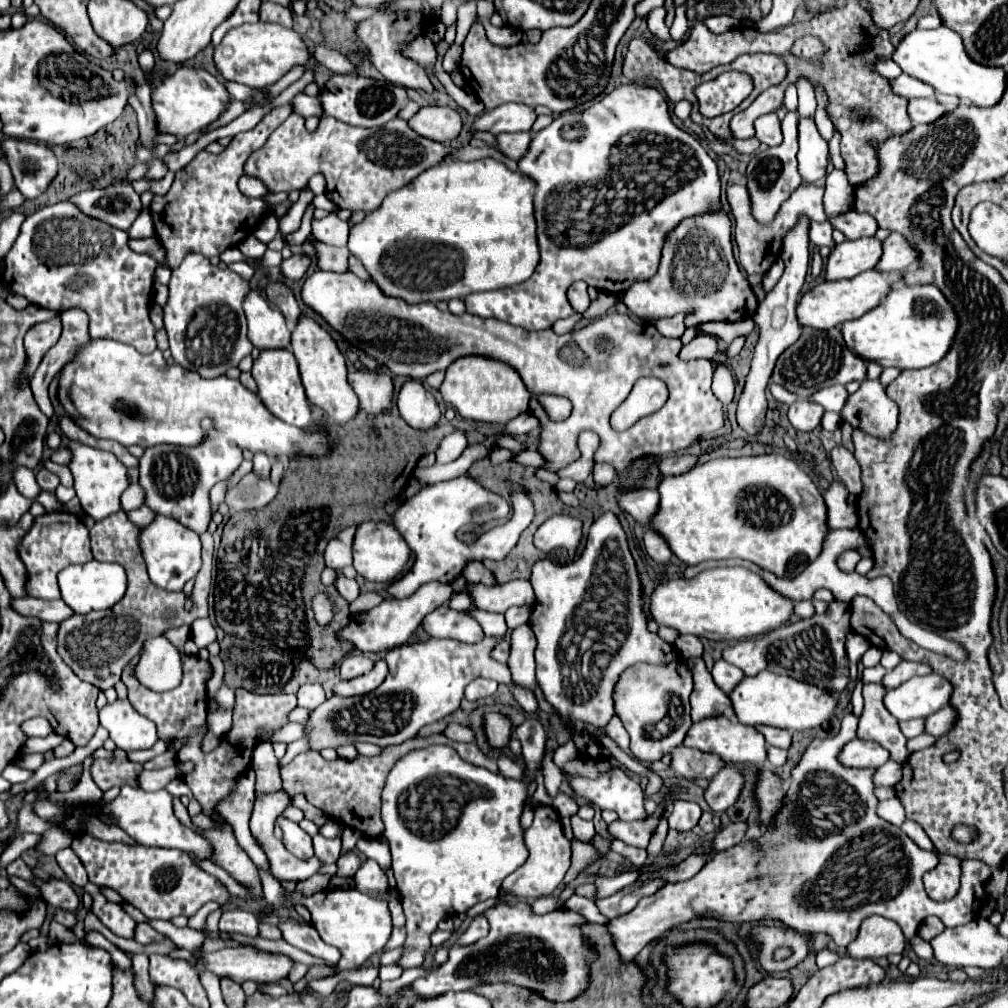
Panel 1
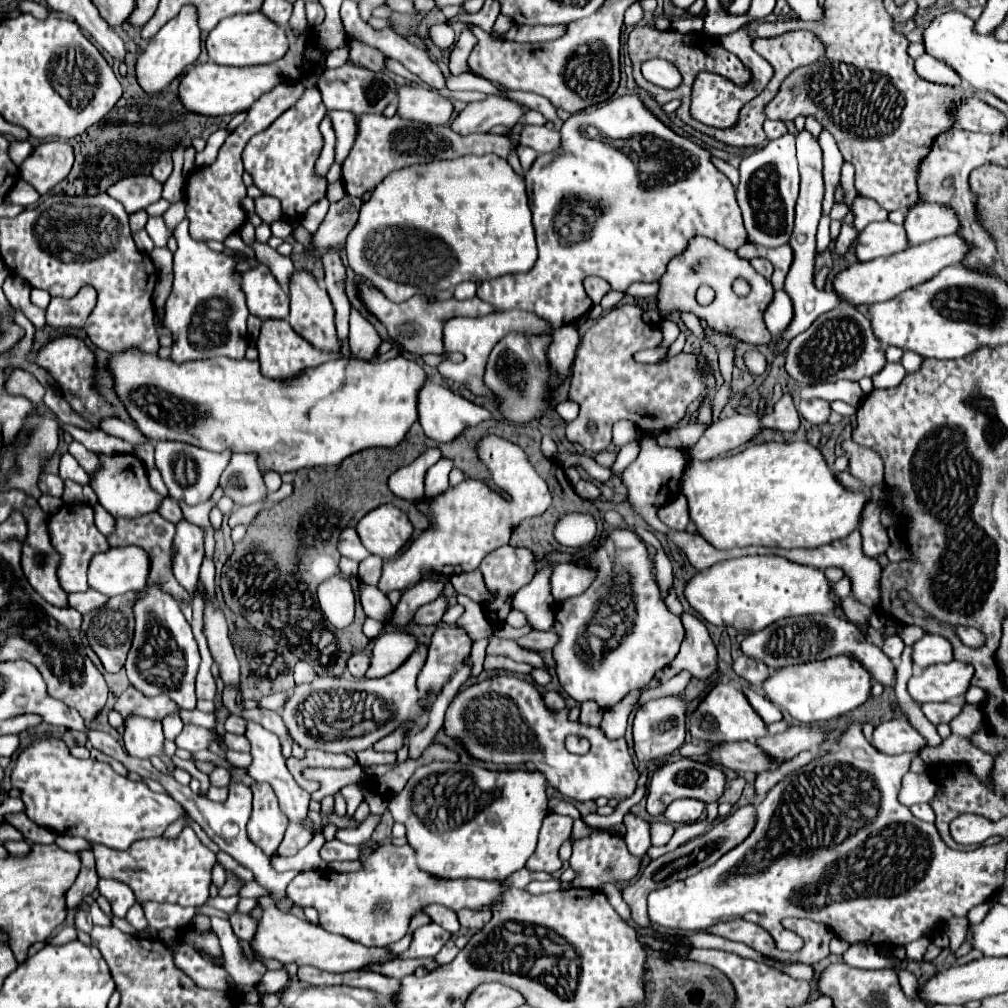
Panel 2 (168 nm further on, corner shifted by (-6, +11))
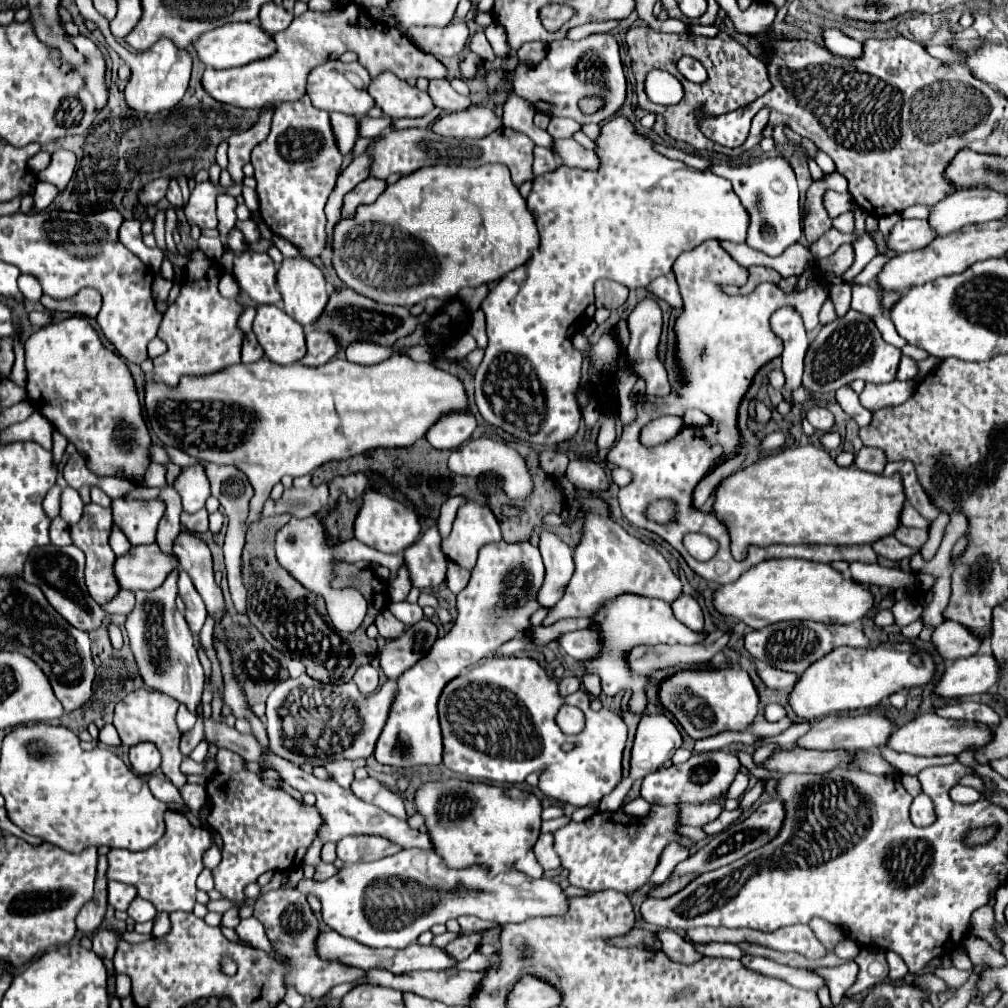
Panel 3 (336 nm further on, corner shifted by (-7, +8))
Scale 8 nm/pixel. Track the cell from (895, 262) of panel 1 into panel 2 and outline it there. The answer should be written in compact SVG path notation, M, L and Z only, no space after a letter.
M918 205L914 209L908 209L904 229L908 245L920 245L932 241L934 237L956 233L958 217L954 209L946 205Z

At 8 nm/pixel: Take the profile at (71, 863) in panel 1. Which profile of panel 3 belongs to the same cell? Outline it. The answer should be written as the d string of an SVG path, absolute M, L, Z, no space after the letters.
M99 856L99 874L95 884L95 896L91 902L87 902L79 916L77 916L77 928L79 932L91 936L103 922L107 912L107 856Z

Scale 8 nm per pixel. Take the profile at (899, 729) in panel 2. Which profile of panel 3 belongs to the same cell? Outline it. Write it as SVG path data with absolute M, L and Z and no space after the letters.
M923 714L901 728L897 728L889 738L889 748L897 752L909 752L915 756L943 756L943 754L959 754L963 750L983 748L995 736L995 726L967 722L967 720L947 720L937 714Z

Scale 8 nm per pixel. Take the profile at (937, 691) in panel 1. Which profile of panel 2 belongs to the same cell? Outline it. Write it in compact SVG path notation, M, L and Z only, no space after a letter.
M952 661L952 663L936 663L924 669L914 667L914 673L908 681L908 693L918 703L928 701L952 701L962 697L970 685L974 675L972 665Z

